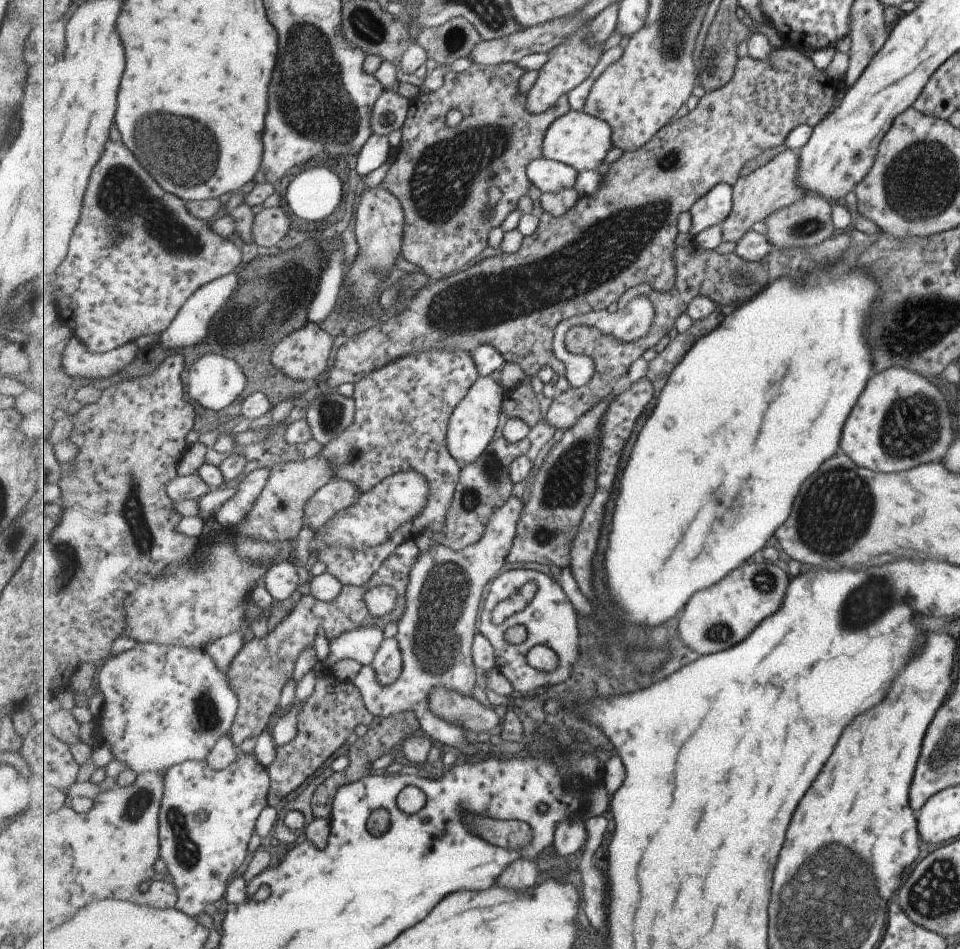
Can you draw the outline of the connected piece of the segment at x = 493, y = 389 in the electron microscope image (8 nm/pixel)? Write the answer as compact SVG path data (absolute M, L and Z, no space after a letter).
M498 375L480 377L452 414L448 428L448 447L461 466L477 461L492 444L493 434L497 434L499 428L499 416L506 396L507 391L500 385Z

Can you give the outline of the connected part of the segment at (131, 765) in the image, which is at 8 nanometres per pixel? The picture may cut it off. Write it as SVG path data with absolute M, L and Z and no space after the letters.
M138 643L135 648L126 650L119 654L113 654L99 667L99 680L95 686L104 697L105 706L101 706L100 712L100 732L102 740L106 740L114 754L114 759L125 762L126 768L134 770L136 773L160 773L163 774L172 766L187 761L203 761L216 748L217 741L222 736L229 735L233 723L236 721L237 713L240 708L240 702L237 695L230 687L230 677L228 672L221 671L214 663L211 655L205 648L189 648L179 645L162 645L157 643Z

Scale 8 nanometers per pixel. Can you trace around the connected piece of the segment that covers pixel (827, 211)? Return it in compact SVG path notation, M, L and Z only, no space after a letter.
M815 193L803 195L791 206L777 211L765 220L768 239L775 248L793 249L795 247L810 247L827 241L833 234L831 226L831 206L827 201Z

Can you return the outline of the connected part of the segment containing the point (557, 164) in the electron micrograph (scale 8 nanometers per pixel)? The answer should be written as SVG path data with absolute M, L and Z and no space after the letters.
M545 156L535 159L528 166L531 182L544 193L561 193L565 189L573 189L580 173L571 165Z

